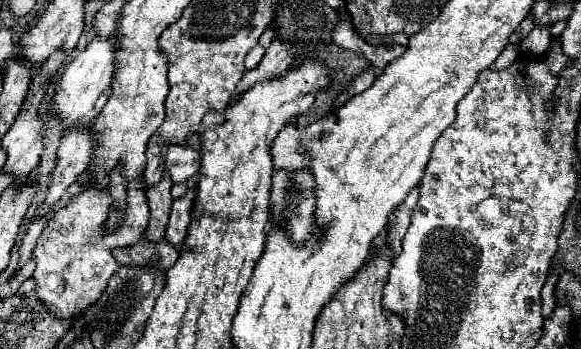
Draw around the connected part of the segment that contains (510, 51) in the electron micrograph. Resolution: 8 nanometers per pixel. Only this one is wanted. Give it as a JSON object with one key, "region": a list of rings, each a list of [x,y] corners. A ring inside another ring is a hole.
{"region":[[[507,45],[503,51],[501,51],[501,55],[497,57],[497,61],[495,61],[495,65],[491,65],[491,69],[499,69],[499,67],[509,67],[513,61],[515,61],[515,57],[517,57],[517,53],[519,53],[519,45]]]}

